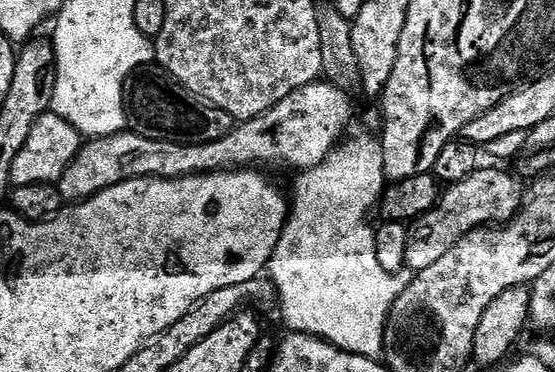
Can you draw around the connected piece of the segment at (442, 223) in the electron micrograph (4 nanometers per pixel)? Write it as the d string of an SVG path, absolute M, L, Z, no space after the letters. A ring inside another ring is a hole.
M480 167L468 179L449 186L439 196L438 203L432 211L418 218L409 226L409 251L406 253L405 268L410 271L427 269L436 263L456 242L463 237L469 237L475 229L497 227L511 221L518 214L524 200L523 194L518 194L518 185L502 169L486 169Z

